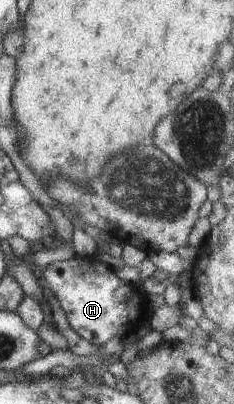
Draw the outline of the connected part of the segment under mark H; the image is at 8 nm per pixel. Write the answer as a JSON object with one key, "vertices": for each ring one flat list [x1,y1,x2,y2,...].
{"vertices":[[75,255,49,264,37,273,43,281,43,289,49,288,59,300,71,328,93,345,103,346,113,337,123,340,148,321,152,309,147,294,141,293,139,287,123,282,114,269,101,263,97,257]]}

